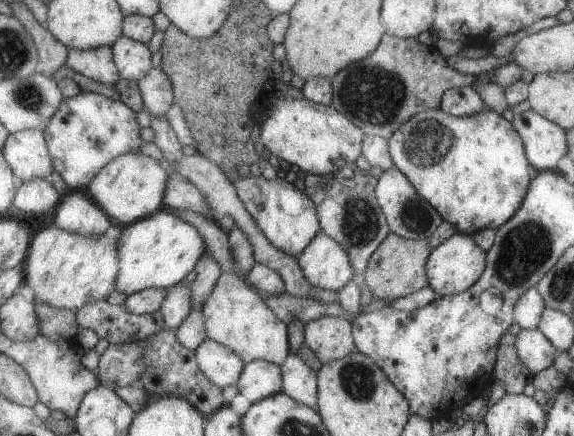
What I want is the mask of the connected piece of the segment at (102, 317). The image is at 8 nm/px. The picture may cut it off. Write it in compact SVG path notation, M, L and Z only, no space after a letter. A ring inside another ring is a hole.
M106 299L85 304L75 310L74 314L80 328L93 330L109 344L142 341L163 329L163 318L159 310L133 315L122 305L110 304Z

